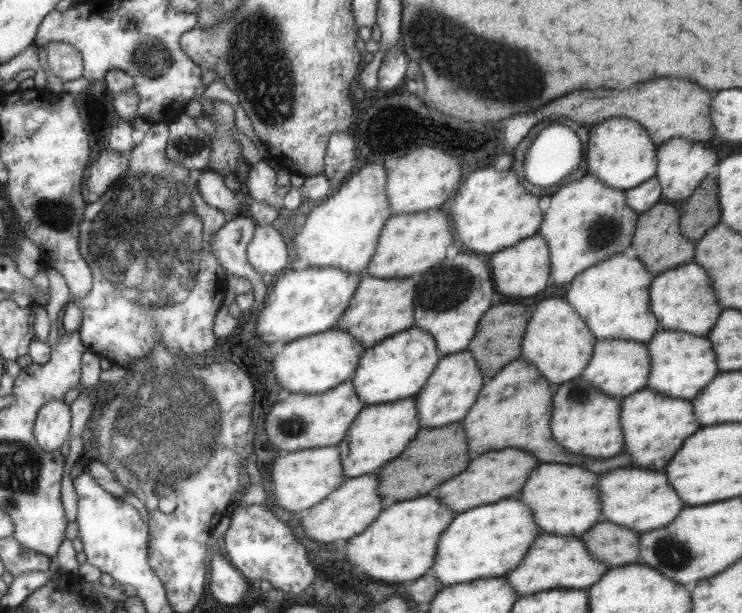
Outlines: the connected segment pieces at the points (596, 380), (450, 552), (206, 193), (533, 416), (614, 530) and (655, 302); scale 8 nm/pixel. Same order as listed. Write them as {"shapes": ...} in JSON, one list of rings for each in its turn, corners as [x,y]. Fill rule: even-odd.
{"shapes":[[[[624,339],[597,340],[592,358],[581,375],[603,394],[624,398],[647,388],[651,368],[652,356],[647,343]]],[[[518,496],[504,498],[494,504],[482,504],[478,508],[470,508],[468,512],[456,514],[450,526],[440,536],[431,572],[444,586],[472,582],[478,578],[500,578],[522,563],[522,559],[526,558],[526,553],[540,532],[532,511]]],[[[203,170],[197,184],[202,199],[208,205],[221,210],[224,214],[228,214],[230,219],[245,214],[240,200],[236,198],[236,193],[226,187],[224,177],[220,173]]],[[[523,355],[509,362],[491,379],[486,379],[478,399],[470,412],[464,417],[463,424],[468,438],[468,452],[472,458],[502,448],[522,448],[528,450],[542,462],[558,464],[578,464],[582,466],[582,455],[566,452],[556,444],[550,432],[552,416],[552,390],[550,382],[538,374],[538,368]]],[[[601,520],[587,530],[581,540],[598,562],[616,568],[636,563],[640,556],[640,536],[640,532]]],[[[694,262],[654,276],[649,298],[652,312],[661,330],[678,330],[696,336],[709,335],[724,306],[722,302],[716,300],[706,270]]]]}

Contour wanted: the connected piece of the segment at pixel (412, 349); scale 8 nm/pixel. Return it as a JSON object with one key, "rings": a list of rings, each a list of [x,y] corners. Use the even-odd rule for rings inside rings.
{"rings":[[[415,325],[385,338],[372,348],[364,350],[351,378],[358,399],[366,406],[414,398],[434,372],[441,356],[434,336]]]}

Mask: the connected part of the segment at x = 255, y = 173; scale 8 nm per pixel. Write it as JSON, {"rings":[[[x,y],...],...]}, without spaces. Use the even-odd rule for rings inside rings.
{"rings":[[[260,160],[254,165],[250,164],[248,167],[249,175],[246,183],[248,187],[246,188],[249,189],[253,200],[277,207],[280,199],[276,185],[277,170],[264,160]]]}

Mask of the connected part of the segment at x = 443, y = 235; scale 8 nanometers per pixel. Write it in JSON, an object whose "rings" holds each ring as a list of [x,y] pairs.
{"rings":[[[442,210],[393,214],[380,231],[378,246],[367,274],[380,279],[408,279],[421,276],[430,268],[442,263],[448,246],[454,242],[448,218]]]}

